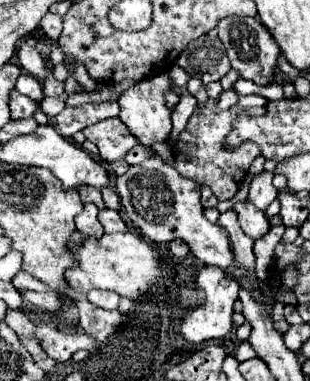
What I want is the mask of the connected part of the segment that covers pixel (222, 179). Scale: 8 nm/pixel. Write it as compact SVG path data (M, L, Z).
M208 98L204 104L196 106L196 110L190 116L186 128L176 138L170 136L170 140L174 140L174 144L170 144L170 152L174 156L176 170L184 178L194 180L198 186L208 186L218 200L230 200L238 192L242 178L248 174L248 166L252 164L252 160L256 156L262 154L260 148L252 142L246 142L232 152L224 148L224 138L228 136L228 132L232 128L232 120L240 112L246 112L246 114L252 114L252 116L262 116L266 112L266 108L246 108L244 110L236 104L230 110L220 110L214 104L214 100Z

